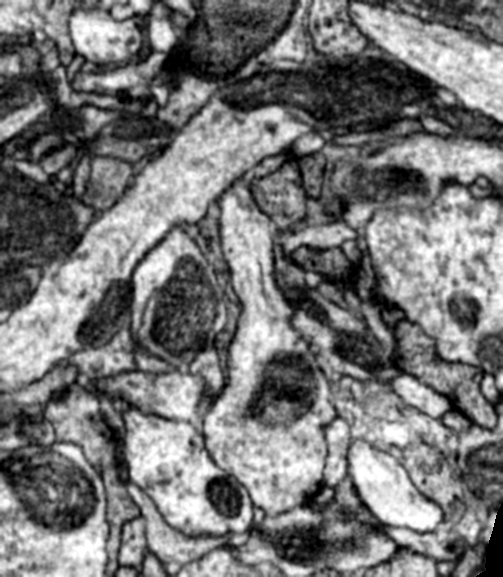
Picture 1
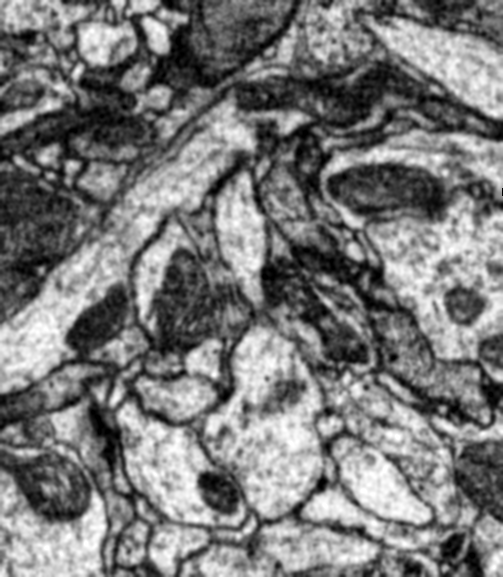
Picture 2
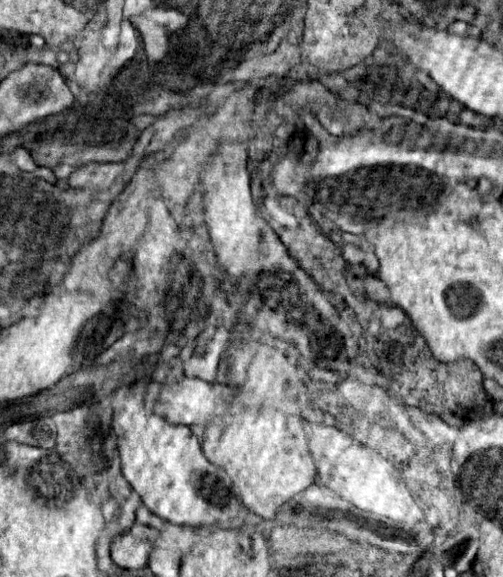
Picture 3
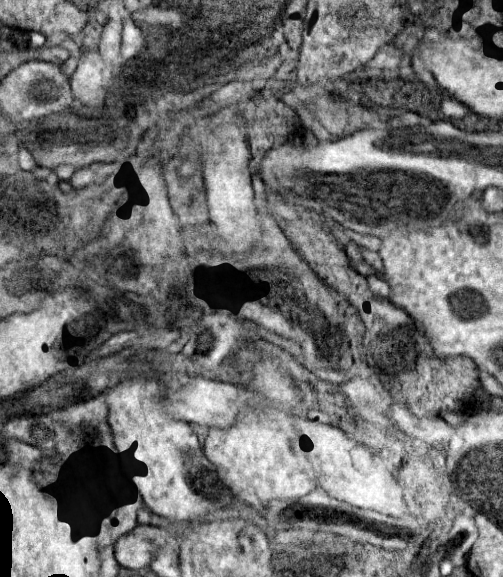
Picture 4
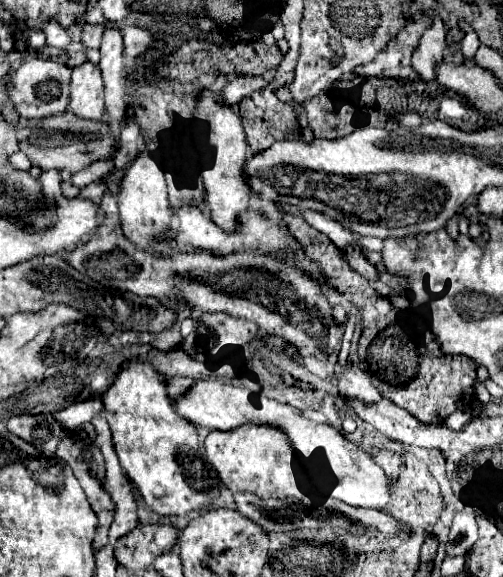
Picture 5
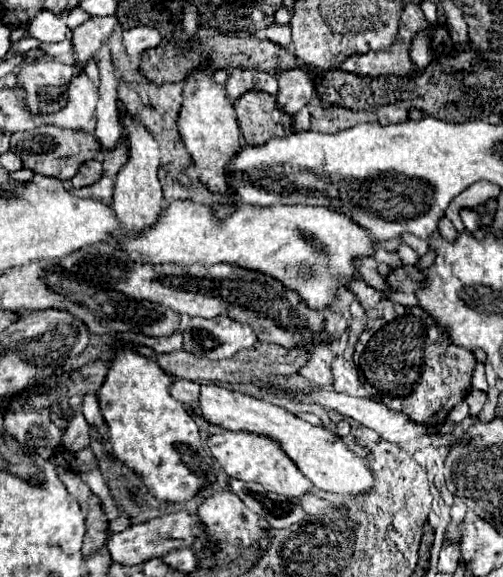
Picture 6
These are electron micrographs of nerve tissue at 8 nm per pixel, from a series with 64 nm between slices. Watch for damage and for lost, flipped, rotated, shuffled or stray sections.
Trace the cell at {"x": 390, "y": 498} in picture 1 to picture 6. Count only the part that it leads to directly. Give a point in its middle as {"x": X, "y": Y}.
{"x": 321, "y": 457}

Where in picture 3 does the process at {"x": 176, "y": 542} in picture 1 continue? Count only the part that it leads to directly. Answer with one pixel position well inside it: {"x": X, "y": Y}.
{"x": 175, "y": 541}

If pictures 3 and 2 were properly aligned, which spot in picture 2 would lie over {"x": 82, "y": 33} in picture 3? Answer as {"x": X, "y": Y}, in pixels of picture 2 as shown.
{"x": 83, "y": 31}

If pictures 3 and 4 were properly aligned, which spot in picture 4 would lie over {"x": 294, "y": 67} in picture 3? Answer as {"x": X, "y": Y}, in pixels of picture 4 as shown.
{"x": 294, "y": 70}

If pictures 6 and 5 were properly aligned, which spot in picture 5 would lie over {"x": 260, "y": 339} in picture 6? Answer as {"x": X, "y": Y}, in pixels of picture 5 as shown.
{"x": 265, "y": 333}

